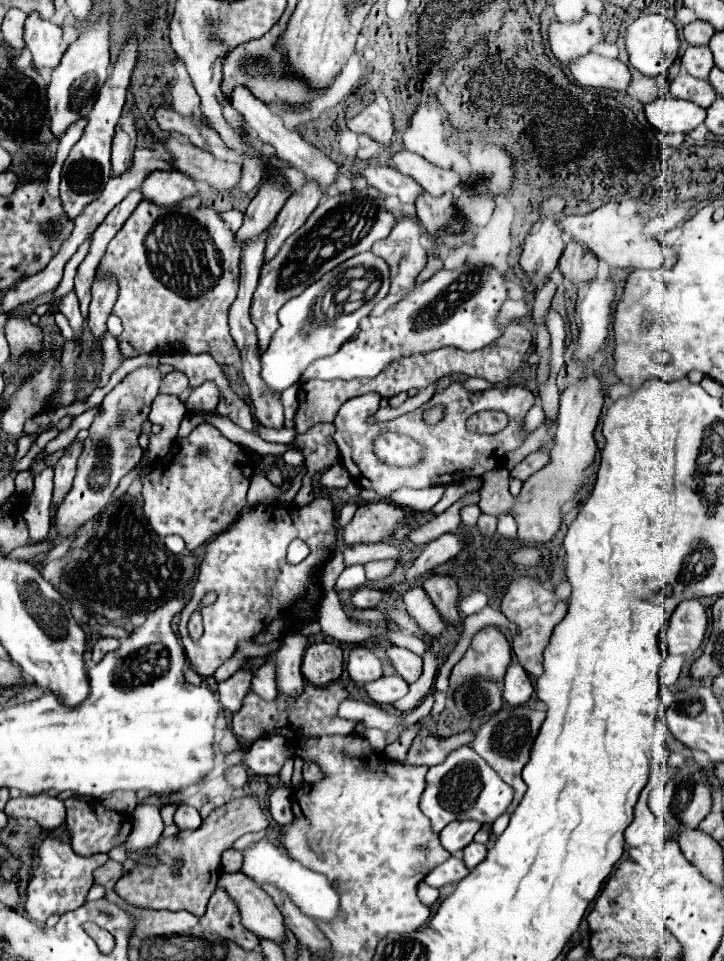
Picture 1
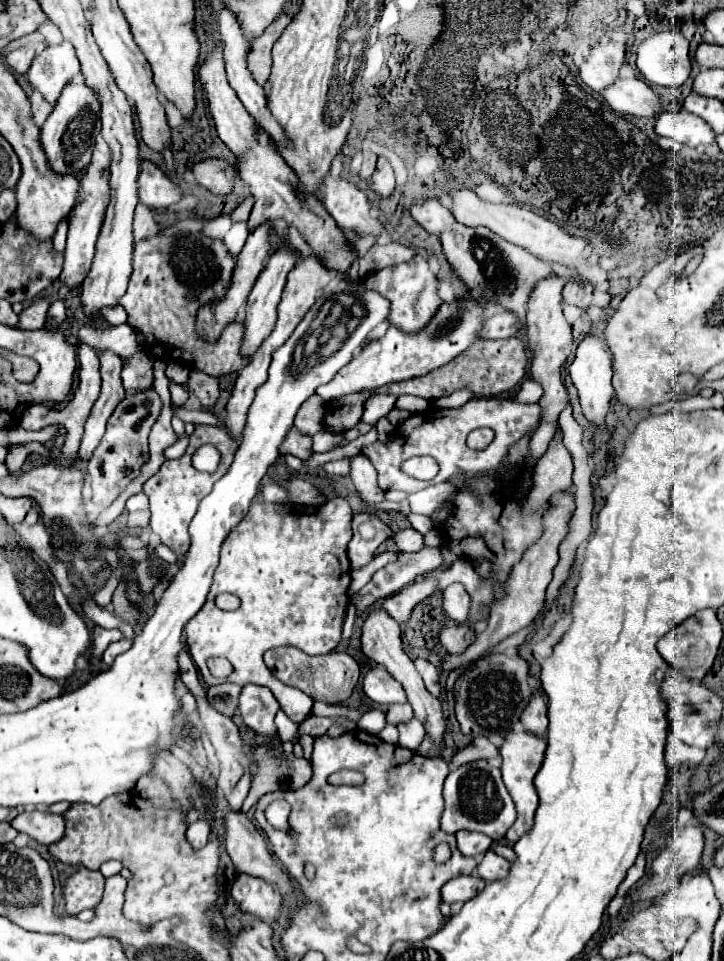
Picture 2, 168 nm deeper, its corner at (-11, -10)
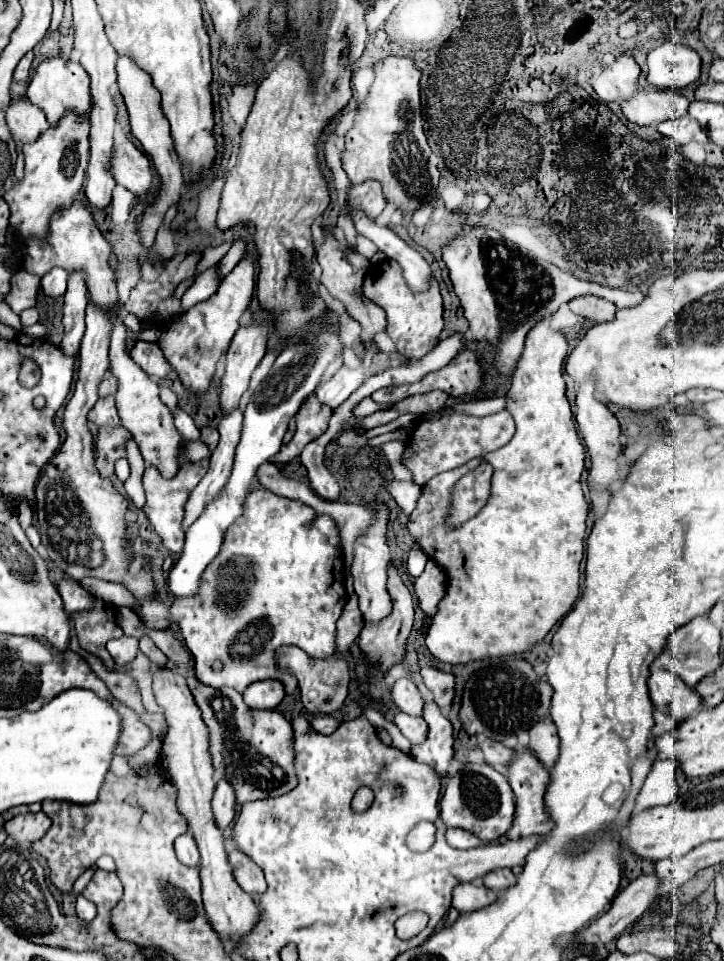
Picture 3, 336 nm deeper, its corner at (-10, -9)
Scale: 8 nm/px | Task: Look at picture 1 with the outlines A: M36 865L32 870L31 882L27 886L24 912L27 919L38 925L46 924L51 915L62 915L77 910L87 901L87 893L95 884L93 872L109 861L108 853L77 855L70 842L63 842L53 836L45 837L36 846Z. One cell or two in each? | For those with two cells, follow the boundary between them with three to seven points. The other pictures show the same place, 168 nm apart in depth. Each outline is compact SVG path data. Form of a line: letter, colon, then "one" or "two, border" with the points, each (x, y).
A: one

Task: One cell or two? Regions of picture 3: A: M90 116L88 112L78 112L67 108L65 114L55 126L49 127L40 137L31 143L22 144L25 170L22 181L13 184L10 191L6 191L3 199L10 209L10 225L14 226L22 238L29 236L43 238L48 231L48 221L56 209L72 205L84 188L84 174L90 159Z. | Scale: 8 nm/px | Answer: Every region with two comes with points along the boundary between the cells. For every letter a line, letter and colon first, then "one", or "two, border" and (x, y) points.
A: one

